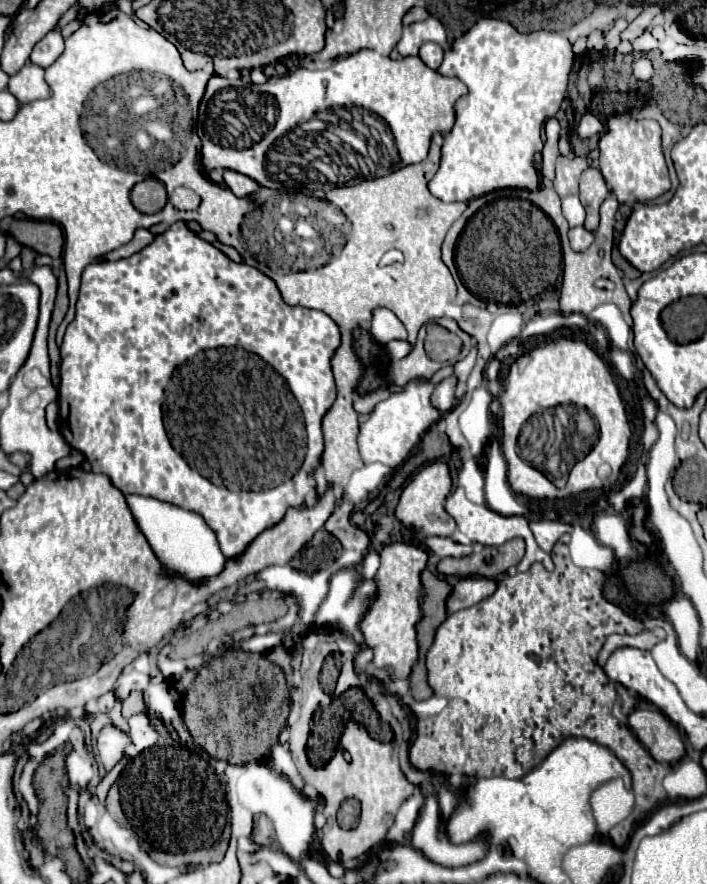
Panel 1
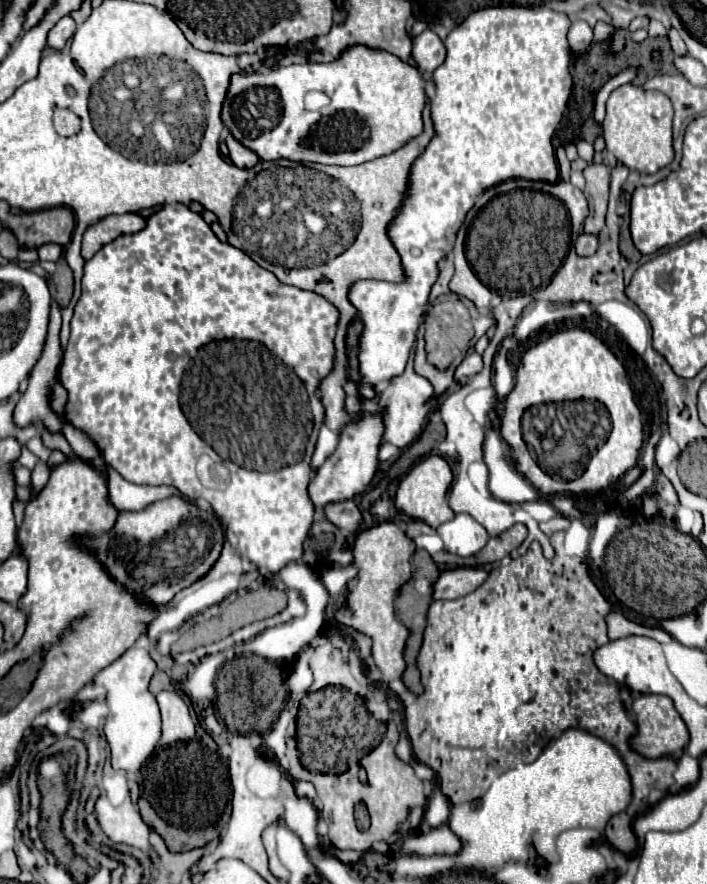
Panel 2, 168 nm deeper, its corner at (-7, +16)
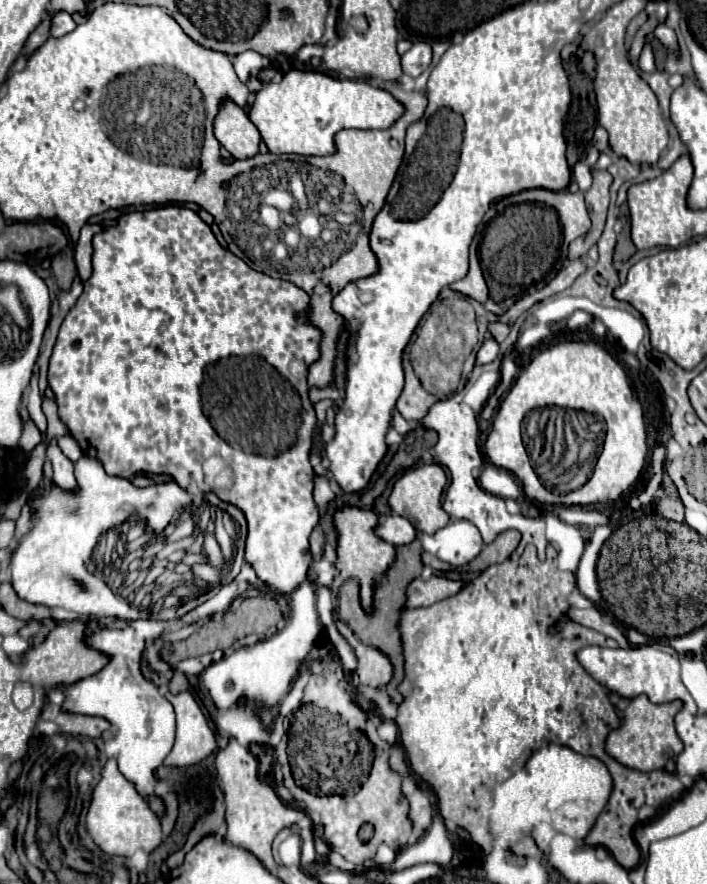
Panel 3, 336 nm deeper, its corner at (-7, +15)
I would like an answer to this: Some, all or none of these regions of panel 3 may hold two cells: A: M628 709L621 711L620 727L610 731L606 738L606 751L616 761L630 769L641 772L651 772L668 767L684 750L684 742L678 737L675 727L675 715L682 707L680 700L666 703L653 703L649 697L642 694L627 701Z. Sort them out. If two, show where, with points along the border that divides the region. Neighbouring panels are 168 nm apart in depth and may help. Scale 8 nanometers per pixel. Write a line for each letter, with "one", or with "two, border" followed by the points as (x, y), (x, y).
A: one

